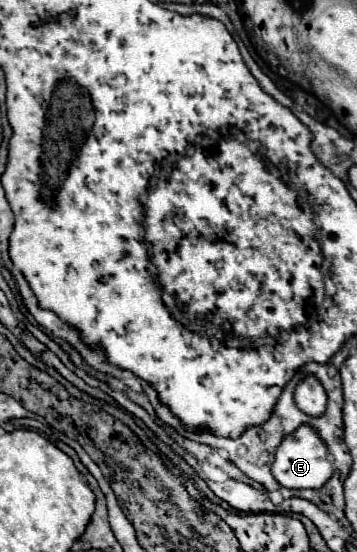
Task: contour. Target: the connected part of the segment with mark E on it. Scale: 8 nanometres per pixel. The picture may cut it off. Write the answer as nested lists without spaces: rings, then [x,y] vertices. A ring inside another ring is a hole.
[[[300,425],[294,433],[286,435],[276,449],[276,459],[272,465],[272,475],[282,487],[288,489],[320,489],[334,473],[334,463],[330,461],[330,453],[318,431],[310,425]]]

